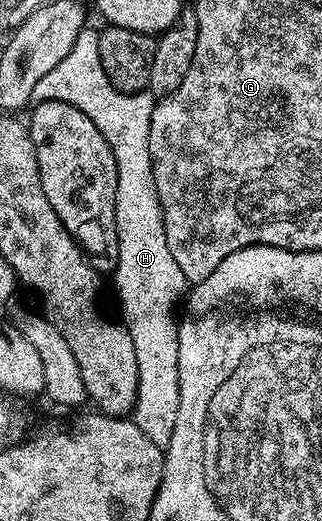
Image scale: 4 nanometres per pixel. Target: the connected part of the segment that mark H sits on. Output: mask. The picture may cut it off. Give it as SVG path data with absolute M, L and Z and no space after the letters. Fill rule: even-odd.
M85 28L80 31L74 48L34 84L32 102L69 102L74 104L90 120L94 120L94 128L102 132L106 144L114 152L114 160L118 168L118 192L116 193L116 223L118 224L118 260L114 277L116 277L116 298L120 301L122 325L127 330L134 344L134 357L138 362L138 396L136 407L132 409L131 419L150 436L154 444L167 448L170 436L174 436L174 424L178 424L178 404L180 403L180 385L178 384L178 325L177 315L172 315L176 301L183 299L189 293L190 284L186 276L182 276L182 268L170 256L170 248L166 245L164 217L158 200L158 188L154 188L154 168L150 160L150 116L154 112L157 99L151 90L139 90L133 94L122 92L110 84L106 72L102 68L102 60L98 56L99 31Z

